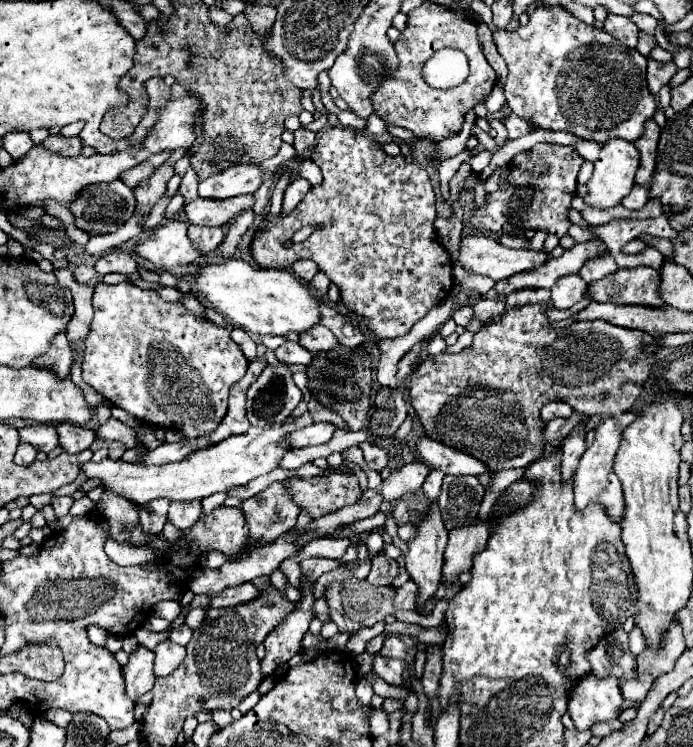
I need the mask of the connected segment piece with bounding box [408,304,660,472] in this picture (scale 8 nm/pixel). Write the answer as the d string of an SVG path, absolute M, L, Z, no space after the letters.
M526 304L522 306L520 310L510 310L506 312L502 318L496 318L492 320L486 328L482 328L478 334L474 334L474 342L472 346L464 348L460 354L438 354L438 356L428 356L424 358L424 362L420 362L416 366L416 370L412 372L410 376L410 388L408 388L408 394L410 394L410 402L418 414L418 418L422 420L422 426L426 430L426 434L430 438L438 438L440 442L444 442L446 446L452 446L456 450L462 450L462 452L468 452L470 456L478 458L480 462L486 464L486 468L490 472L500 472L500 470L510 470L510 468L524 468L528 466L530 462L538 460L538 456L542 454L544 450L544 442L542 442L542 428L544 428L544 422L540 418L540 408L550 402L550 400L564 400L564 402L572 402L572 408L578 410L578 412L584 412L586 416L592 416L592 414L604 414L604 416L618 416L626 410L630 410L636 402L636 398L640 396L644 384L648 382L648 378L652 376L654 368L660 366L656 364L650 354L656 352L656 346L654 346L654 338L646 332L640 332L640 330L628 330L628 328L618 328L618 326L612 326L604 320L594 320L594 322L576 322L568 328L562 328L562 330L554 330L550 328L550 322L546 318L546 310L550 306L538 306L538 304Z

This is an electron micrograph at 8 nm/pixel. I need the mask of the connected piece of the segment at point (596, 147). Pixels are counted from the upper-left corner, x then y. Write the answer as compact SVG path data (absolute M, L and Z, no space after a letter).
M576 142L574 148L576 148L578 154L584 156L587 161L595 162L599 158L602 146L600 146L600 144L592 144L592 142Z

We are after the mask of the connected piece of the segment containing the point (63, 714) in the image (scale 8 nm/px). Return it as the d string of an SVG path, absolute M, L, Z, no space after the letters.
M58 708L48 710L44 716L46 716L50 722L54 722L56 726L62 726L62 728L72 720L72 714L70 714L68 710L58 710Z

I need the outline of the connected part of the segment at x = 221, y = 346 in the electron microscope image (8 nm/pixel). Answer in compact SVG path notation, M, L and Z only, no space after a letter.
M120 282L116 286L98 284L94 290L94 318L86 338L82 378L98 394L146 426L178 430L184 434L184 440L208 436L216 430L224 412L228 412L230 386L248 368L248 360L230 338L230 332L230 324L228 328L220 328L206 318L192 316L180 302L164 302L154 290L138 288L132 282Z

